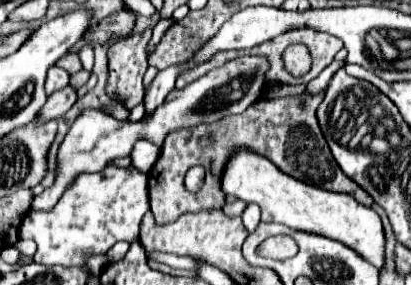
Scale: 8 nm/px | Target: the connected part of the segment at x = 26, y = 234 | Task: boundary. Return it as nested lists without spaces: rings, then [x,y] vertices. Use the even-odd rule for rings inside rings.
[[[107,167],[103,173],[79,175],[51,211],[31,211],[19,225],[19,239],[37,243],[35,261],[41,265],[83,267],[93,255],[103,255],[117,241],[139,239],[141,217],[149,209],[147,175],[129,167]]]

